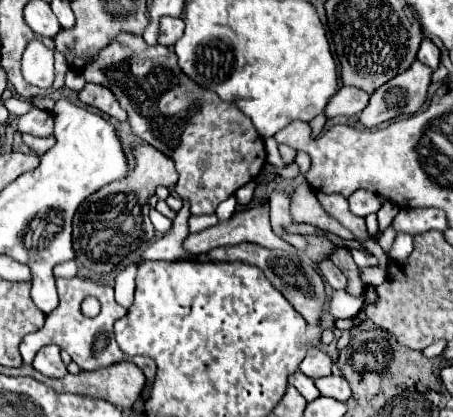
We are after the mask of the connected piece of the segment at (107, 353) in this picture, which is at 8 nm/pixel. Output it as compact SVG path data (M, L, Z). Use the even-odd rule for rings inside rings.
M70 277L70 279L56 279L56 287L58 287L58 295L60 295L60 305L46 315L46 323L40 331L36 333L28 333L22 343L20 343L20 353L22 353L22 359L24 363L32 363L34 355L38 353L38 349L42 349L44 345L48 343L58 343L60 349L68 351L70 357L78 363L80 369L84 371L94 371L94 369L100 369L100 367L108 367L112 363L118 363L118 361L132 361L136 363L144 375L146 375L146 381L148 381L148 389L142 391L142 399L146 401L148 399L148 393L150 393L150 387L154 383L154 375L156 375L156 363L152 359L146 359L146 357L128 357L120 351L116 339L114 339L114 323L118 317L124 317L126 315L126 309L120 307L114 299L114 289L110 285L98 285L94 283L92 279L84 279L84 277ZM86 297L96 297L102 305L100 313L96 317L84 317L82 311L80 311L80 303L86 299Z

